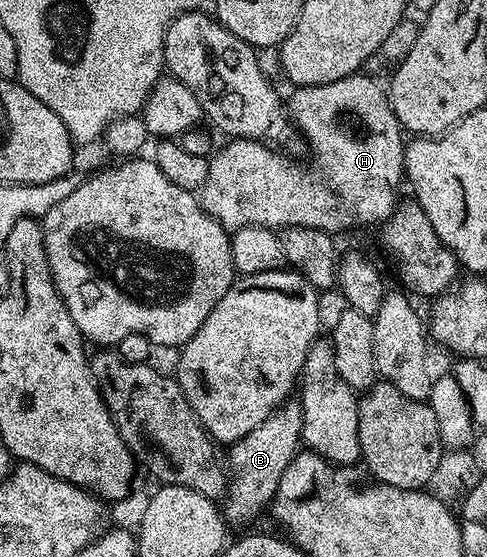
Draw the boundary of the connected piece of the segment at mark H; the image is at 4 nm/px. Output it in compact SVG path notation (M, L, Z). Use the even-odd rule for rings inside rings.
M358 72L351 76L343 76L343 80L331 80L331 84L315 84L314 86L298 86L292 92L293 95L287 98L287 113L295 123L296 129L305 133L305 138L309 141L309 150L313 153L313 162L317 165L317 170L304 170L301 166L296 166L289 158L284 158L280 154L280 149L264 142L257 142L254 138L233 138L221 151L214 153L209 158L209 175L199 191L199 201L201 206L209 213L223 229L230 232L243 228L244 226L268 226L270 228L288 228L290 226L302 226L303 228L315 228L316 230L326 230L328 234L340 235L340 230L349 230L352 226L365 226L368 222L383 224L391 216L391 212L396 208L399 201L397 189L403 186L405 178L405 147L407 145L406 135L401 129L399 120L389 103L389 96L384 85L381 86L376 77L364 72Z

